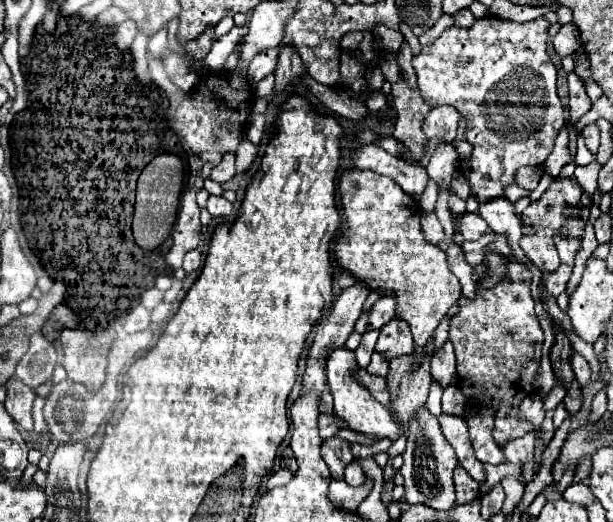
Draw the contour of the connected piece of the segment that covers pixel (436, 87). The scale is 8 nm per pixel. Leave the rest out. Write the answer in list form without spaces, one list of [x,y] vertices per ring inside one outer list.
[[[483,17],[483,19],[477,19],[469,29],[461,29],[461,27],[449,27],[441,33],[441,37],[431,45],[431,47],[423,47],[421,53],[417,57],[413,57],[413,69],[417,73],[417,85],[419,85],[419,91],[423,95],[423,101],[429,105],[429,107],[437,107],[437,105],[453,105],[457,109],[457,113],[467,121],[467,141],[473,145],[473,151],[469,155],[469,159],[465,161],[459,161],[459,171],[463,173],[465,181],[469,183],[471,187],[471,195],[477,197],[479,203],[485,203],[485,201],[491,201],[491,199],[497,199],[497,197],[505,197],[505,187],[507,185],[513,185],[515,183],[515,173],[519,167],[525,167],[525,165],[543,165],[545,159],[549,157],[551,149],[553,149],[553,141],[557,137],[557,133],[561,131],[561,127],[565,125],[565,117],[563,117],[563,105],[557,97],[557,89],[555,89],[555,81],[557,81],[557,69],[555,65],[551,63],[549,55],[547,55],[547,37],[549,37],[549,21],[539,17],[535,21],[529,21],[529,23],[513,23],[513,21],[505,21],[505,19],[499,19],[499,17]]]

